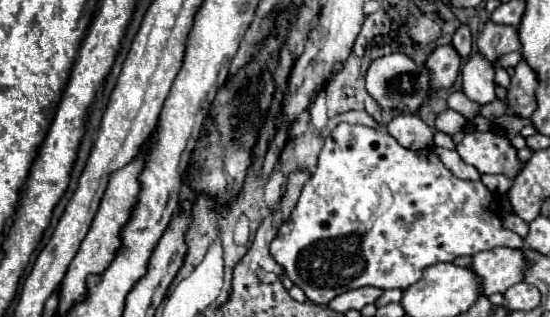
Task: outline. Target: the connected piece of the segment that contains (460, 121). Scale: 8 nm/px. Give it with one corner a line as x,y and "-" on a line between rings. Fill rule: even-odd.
444,110
442,114
436,116
434,130
452,136
452,134
456,134
464,124
466,124
466,118
464,118
464,116
460,116
460,114
454,112
454,110

